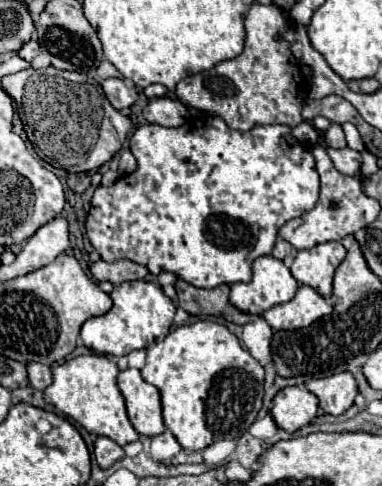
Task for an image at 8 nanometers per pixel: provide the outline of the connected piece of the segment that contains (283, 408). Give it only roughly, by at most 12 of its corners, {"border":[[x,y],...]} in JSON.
{"border":[[304,386],[276,394],[272,418],[296,432],[318,416],[318,396]]}

